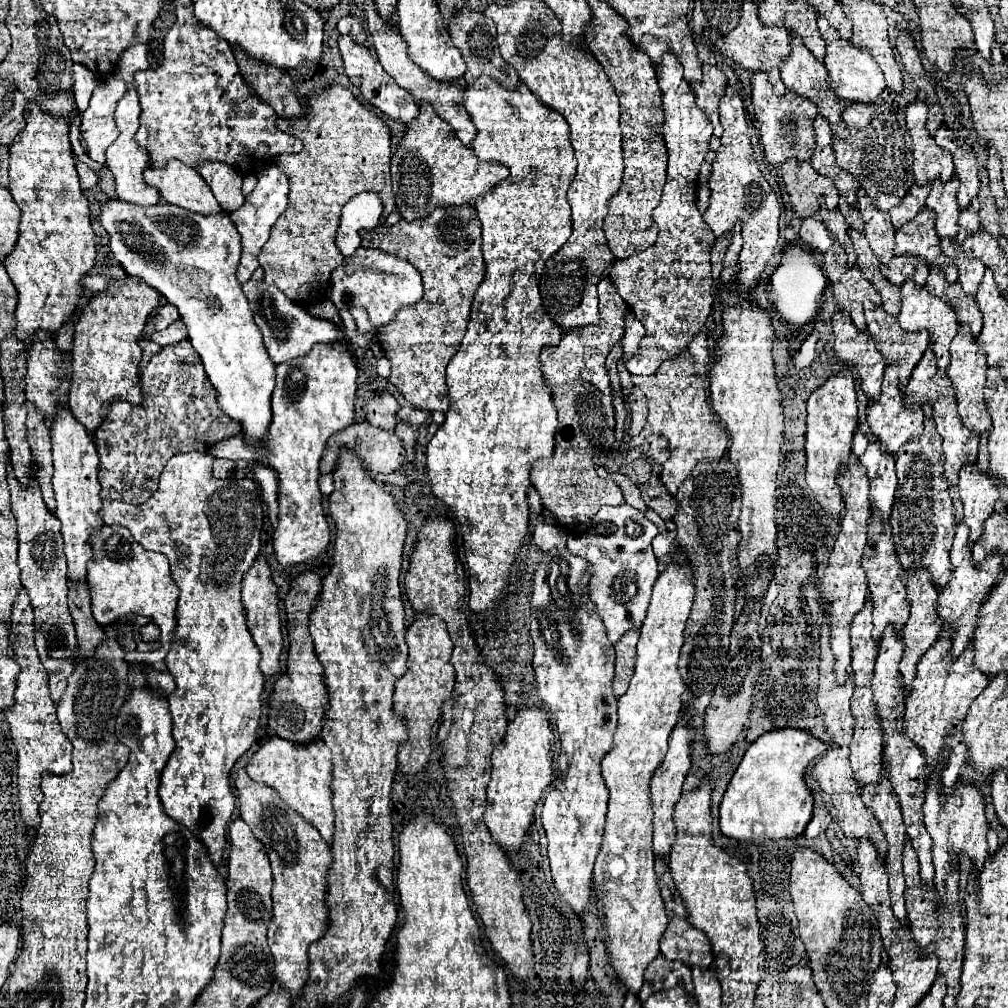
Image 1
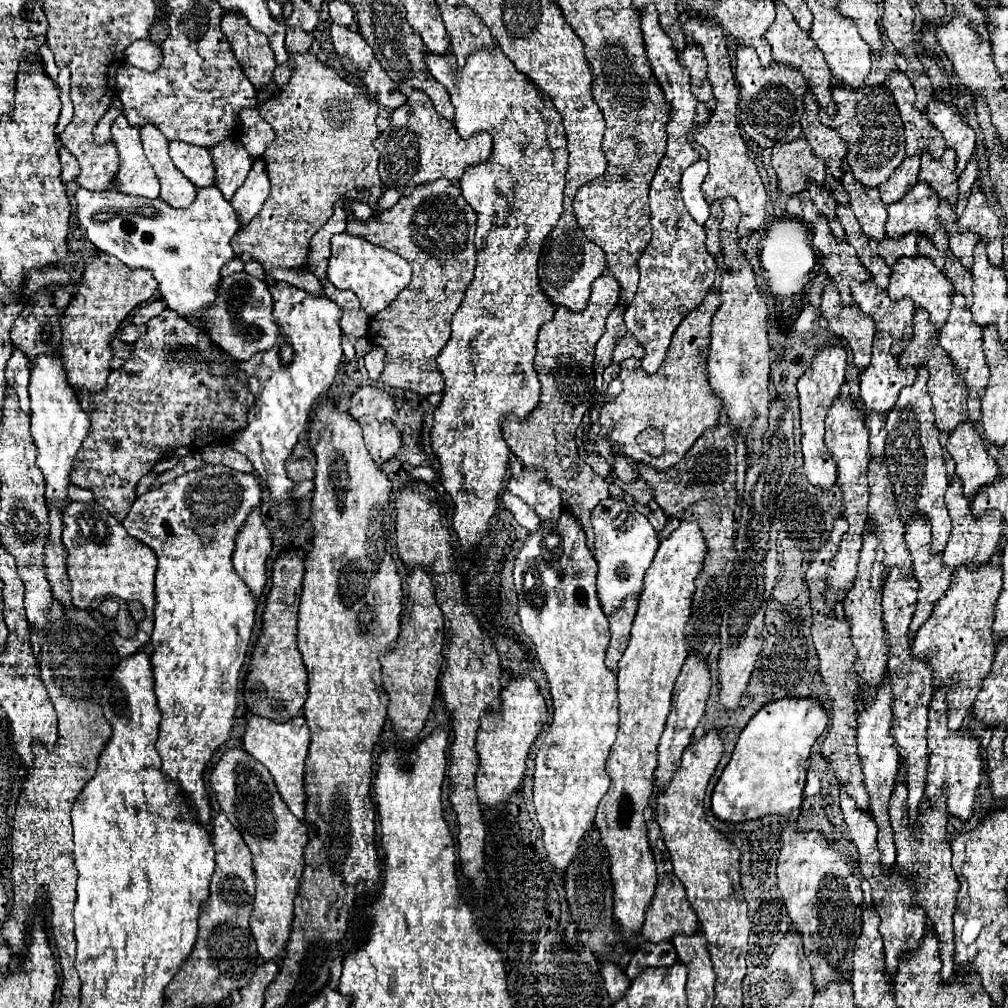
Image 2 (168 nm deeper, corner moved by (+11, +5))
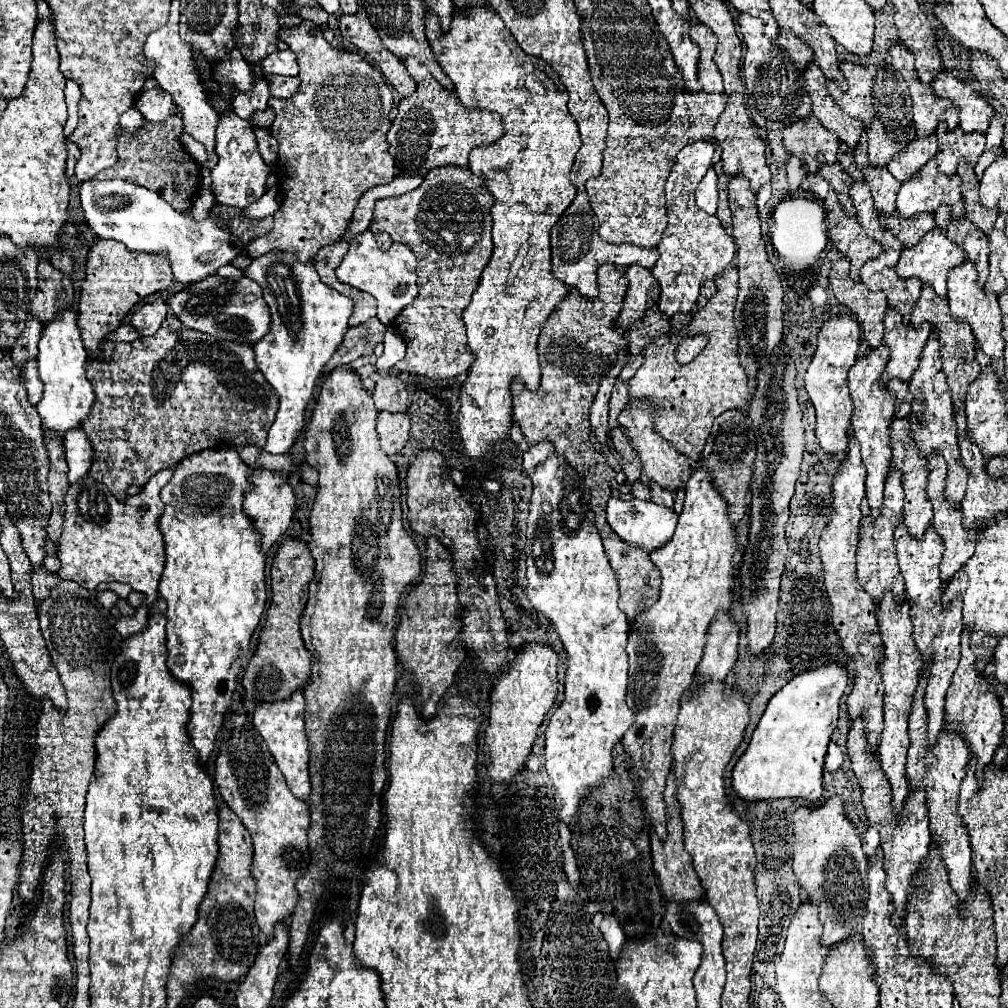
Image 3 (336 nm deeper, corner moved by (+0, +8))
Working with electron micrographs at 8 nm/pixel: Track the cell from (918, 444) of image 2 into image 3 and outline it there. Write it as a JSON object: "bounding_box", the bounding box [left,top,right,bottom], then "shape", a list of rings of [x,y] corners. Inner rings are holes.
{"bounding_box":[909,330,967,504],"shape":[[[933,330],[927,346],[921,352],[919,358],[919,368],[915,370],[911,382],[909,382],[909,390],[915,396],[913,400],[913,410],[909,414],[911,424],[915,424],[915,446],[923,446],[923,450],[927,452],[927,456],[931,458],[931,454],[935,450],[941,450],[941,454],[945,456],[945,460],[949,462],[949,474],[947,474],[947,490],[945,496],[951,504],[961,504],[961,498],[965,494],[965,482],[967,482],[967,470],[961,462],[961,454],[959,454],[959,446],[957,446],[957,428],[955,428],[955,410],[951,404],[951,390],[947,386],[947,378],[941,370],[941,356],[939,356],[939,338],[937,332]]]}

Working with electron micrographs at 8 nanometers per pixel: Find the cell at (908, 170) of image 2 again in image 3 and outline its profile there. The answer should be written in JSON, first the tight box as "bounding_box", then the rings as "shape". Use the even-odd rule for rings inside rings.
{"bounding_box":[887,136,937,182],"shape":[[[927,136],[927,138],[915,138],[913,142],[907,144],[907,148],[899,154],[895,154],[895,158],[891,158],[891,162],[887,164],[887,170],[899,180],[899,182],[907,182],[907,178],[911,178],[915,172],[919,172],[919,168],[923,168],[937,152],[937,136]]]}

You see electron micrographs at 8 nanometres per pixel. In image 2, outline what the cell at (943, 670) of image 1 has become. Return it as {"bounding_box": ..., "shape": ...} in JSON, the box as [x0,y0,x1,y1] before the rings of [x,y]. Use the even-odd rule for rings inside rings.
{"bounding_box":[910,565,1002,731],"shape":[[[982,565],[976,573],[960,569],[952,575],[950,587],[936,601],[930,619],[918,629],[910,653],[914,659],[922,659],[932,669],[934,691],[946,687],[948,703],[948,731],[958,731],[964,719],[970,715],[970,707],[980,689],[980,681],[990,671],[996,641],[992,637],[992,617],[996,597],[1002,589],[1002,573],[998,565]]]}

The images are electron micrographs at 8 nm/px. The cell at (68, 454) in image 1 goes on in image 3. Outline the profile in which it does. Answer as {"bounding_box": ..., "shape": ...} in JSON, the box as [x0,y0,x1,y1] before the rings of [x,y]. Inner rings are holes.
{"bounding_box":[37,310,95,434],"shape":[[[61,310],[57,318],[43,326],[43,334],[39,340],[37,354],[37,374],[43,382],[43,398],[37,404],[37,412],[43,420],[43,432],[65,434],[81,426],[81,422],[89,416],[91,404],[95,402],[93,386],[85,376],[87,350],[81,340],[81,332],[77,328],[77,314],[73,310]]]}

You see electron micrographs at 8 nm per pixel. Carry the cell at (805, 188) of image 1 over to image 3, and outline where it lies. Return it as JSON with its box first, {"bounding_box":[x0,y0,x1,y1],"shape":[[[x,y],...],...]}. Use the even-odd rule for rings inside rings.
{"bounding_box":[783,114,839,174],"shape":[[[813,114],[783,128],[783,144],[785,150],[795,154],[811,174],[815,174],[823,162],[837,160],[839,138]]]}

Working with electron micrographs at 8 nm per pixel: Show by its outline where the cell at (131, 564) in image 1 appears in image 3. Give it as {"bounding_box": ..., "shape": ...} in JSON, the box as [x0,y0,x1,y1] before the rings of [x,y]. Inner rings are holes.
{"bounding_box":[55,470,173,632],"shape":[[[161,470],[139,494],[129,496],[125,504],[91,476],[71,484],[65,496],[65,520],[57,544],[61,566],[55,574],[65,580],[75,580],[89,590],[101,582],[125,582],[135,592],[145,594],[143,606],[133,616],[133,630],[137,632],[147,626],[147,614],[157,600],[157,584],[165,566],[165,544],[159,530],[159,518],[165,506],[159,490],[171,480],[171,474],[173,470]]]}

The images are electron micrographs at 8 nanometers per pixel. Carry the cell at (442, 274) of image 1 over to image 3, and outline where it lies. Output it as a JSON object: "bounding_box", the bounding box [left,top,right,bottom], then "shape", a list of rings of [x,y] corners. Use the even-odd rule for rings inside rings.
{"bounding_box":[369,166,495,378],"shape":[[[465,166],[433,168],[429,170],[429,174],[425,176],[419,188],[403,196],[379,200],[375,204],[369,230],[373,234],[379,234],[379,232],[391,234],[393,242],[407,244],[417,256],[419,296],[395,320],[395,328],[407,344],[407,354],[395,366],[397,370],[405,370],[405,372],[429,376],[429,378],[455,378],[473,364],[473,354],[467,348],[463,310],[471,302],[471,294],[475,292],[481,272],[489,264],[489,258],[493,252],[493,240],[491,240],[491,226],[493,226],[491,206],[493,204],[495,204],[495,198],[485,188],[483,178],[475,176]]]}

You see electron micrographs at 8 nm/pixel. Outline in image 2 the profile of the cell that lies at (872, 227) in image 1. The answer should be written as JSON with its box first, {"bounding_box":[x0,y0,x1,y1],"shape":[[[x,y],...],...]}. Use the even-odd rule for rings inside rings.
{"bounding_box":[842,171,886,241],"shape":[[[842,171],[842,185],[850,195],[850,207],[862,225],[862,231],[868,239],[882,241],[886,237],[884,225],[886,225],[886,207],[880,201],[878,189],[868,189],[860,185],[852,171]]]}

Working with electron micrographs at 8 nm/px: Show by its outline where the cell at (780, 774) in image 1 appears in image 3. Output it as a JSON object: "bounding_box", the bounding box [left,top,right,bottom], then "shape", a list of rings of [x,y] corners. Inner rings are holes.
{"bounding_box":[733,662,847,802],"shape":[[[837,662],[791,678],[769,700],[745,754],[735,764],[733,790],[751,802],[767,798],[807,798],[817,802],[823,792],[823,762],[845,688],[847,668]]]}

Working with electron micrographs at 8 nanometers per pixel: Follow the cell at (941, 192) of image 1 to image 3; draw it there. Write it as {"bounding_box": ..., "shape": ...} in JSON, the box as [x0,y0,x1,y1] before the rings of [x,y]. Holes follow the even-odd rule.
{"bounding_box":[935,122,985,174],"shape":[[[939,122],[937,138],[939,150],[935,158],[939,162],[939,172],[943,174],[955,174],[959,160],[975,164],[985,148],[985,136],[981,132],[965,134],[959,126],[955,130],[949,130],[945,122]]]}

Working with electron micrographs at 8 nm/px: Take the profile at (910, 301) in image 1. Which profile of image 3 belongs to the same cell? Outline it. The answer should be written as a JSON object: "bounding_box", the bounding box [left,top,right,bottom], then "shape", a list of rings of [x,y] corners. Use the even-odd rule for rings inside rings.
{"bounding_box":[895,226,965,296],"shape":[[[937,226],[937,228],[933,228],[927,236],[923,236],[921,242],[917,242],[915,246],[909,246],[909,248],[905,248],[905,250],[901,252],[901,258],[899,258],[897,266],[895,266],[895,272],[899,274],[899,278],[917,276],[917,278],[921,278],[923,284],[933,286],[939,296],[947,296],[947,272],[949,272],[951,268],[963,264],[963,260],[965,260],[963,248],[961,248],[955,240],[947,238],[945,230]]]}

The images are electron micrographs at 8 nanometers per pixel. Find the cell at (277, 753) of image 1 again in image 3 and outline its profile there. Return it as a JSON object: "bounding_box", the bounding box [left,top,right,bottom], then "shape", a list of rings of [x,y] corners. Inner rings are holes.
{"bounding_box":[253,690,309,802],"shape":[[[295,690],[289,698],[277,700],[277,702],[263,702],[255,708],[253,712],[253,726],[257,732],[265,738],[275,764],[279,766],[281,774],[285,776],[285,782],[289,790],[303,802],[309,800],[309,744],[307,744],[307,734],[305,734],[305,720],[303,720],[303,710],[305,710],[305,700],[301,690]]]}

